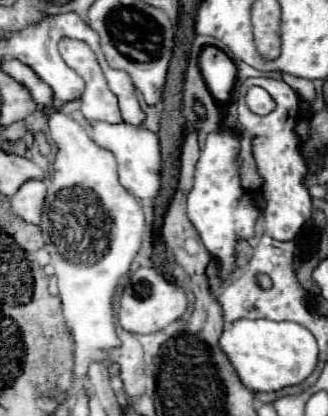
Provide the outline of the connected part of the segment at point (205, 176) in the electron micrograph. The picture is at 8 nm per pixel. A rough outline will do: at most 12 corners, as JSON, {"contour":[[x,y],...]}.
{"contour":[[210,133],[188,219],[226,279],[258,209],[240,185],[240,141]]}

